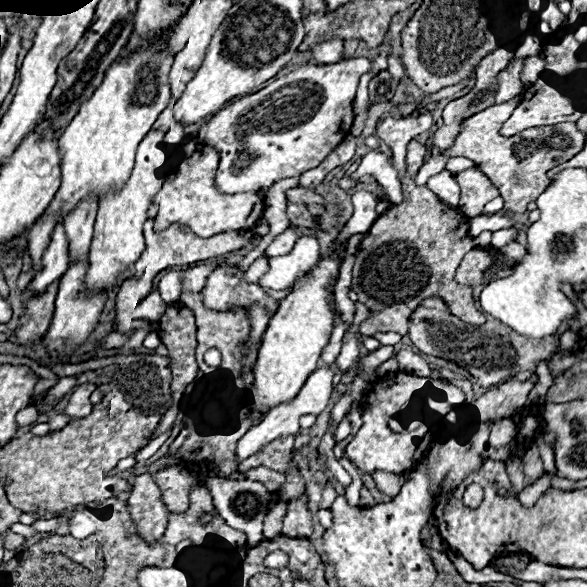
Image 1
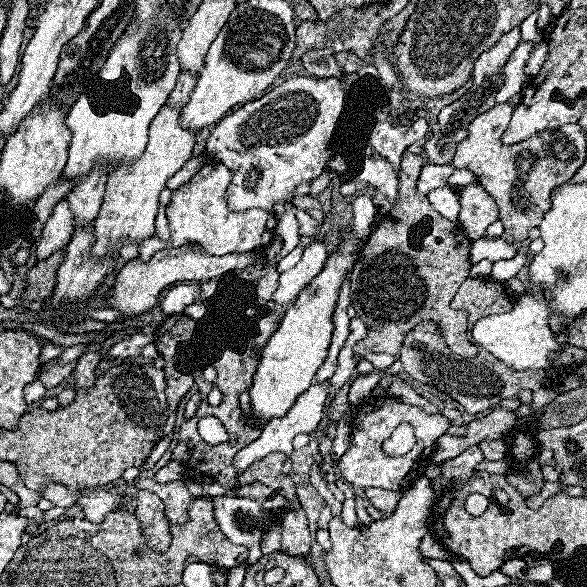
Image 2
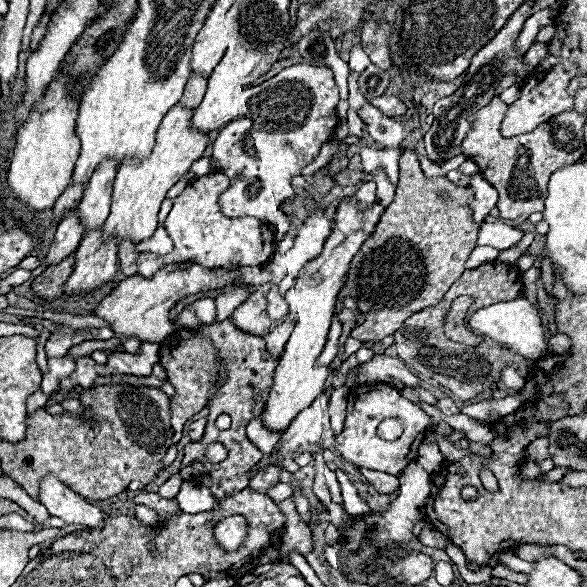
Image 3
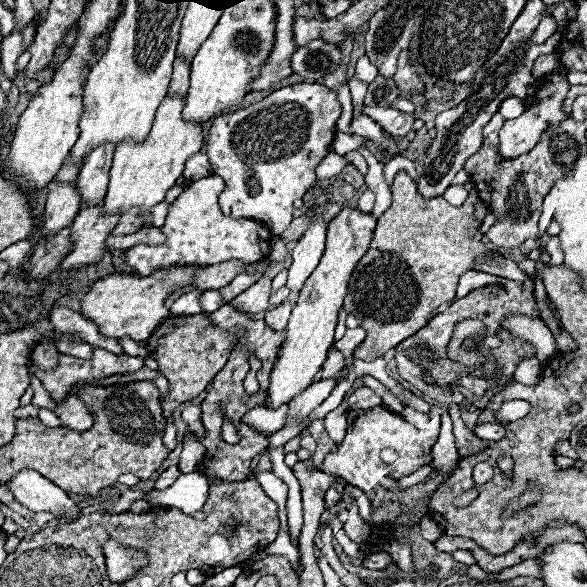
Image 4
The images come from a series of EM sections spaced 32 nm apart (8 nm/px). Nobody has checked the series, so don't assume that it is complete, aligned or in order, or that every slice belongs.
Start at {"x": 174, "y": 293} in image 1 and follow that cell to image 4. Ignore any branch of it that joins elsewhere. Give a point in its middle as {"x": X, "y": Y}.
{"x": 211, "y": 301}

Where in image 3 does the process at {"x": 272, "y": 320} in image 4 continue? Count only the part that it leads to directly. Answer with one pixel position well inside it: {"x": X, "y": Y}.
{"x": 278, "y": 341}

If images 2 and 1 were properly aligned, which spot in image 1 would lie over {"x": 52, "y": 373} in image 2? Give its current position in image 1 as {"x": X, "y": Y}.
{"x": 49, "y": 401}

